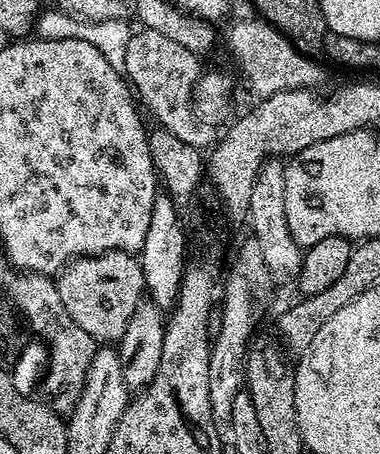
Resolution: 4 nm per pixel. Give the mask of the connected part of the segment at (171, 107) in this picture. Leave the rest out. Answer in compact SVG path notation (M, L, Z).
M146 27L132 32L129 39L129 52L125 55L125 74L133 86L140 102L147 101L151 113L158 124L177 135L181 143L189 143L193 148L202 150L203 145L210 146L216 140L216 126L210 121L203 121L195 114L195 103L191 96L201 76L199 69L200 54L189 51L189 47L181 47L181 43L173 43L169 35L161 35L161 31L153 31Z

